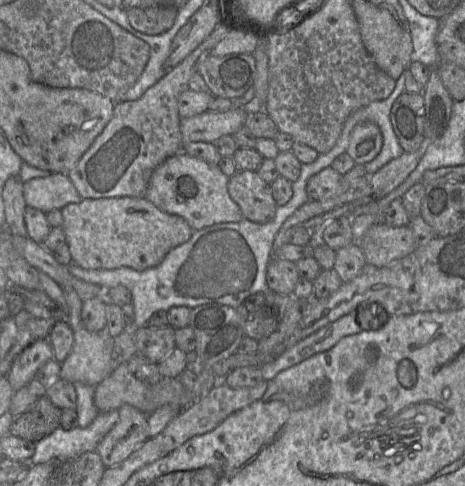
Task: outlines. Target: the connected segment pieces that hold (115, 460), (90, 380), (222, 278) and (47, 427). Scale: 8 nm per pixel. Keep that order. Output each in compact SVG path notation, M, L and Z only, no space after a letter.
M132 406L119 409L119 421L95 450L105 467L113 467L126 460L147 439L147 415Z
M83 322L70 324L74 344L68 357L61 363L60 378L71 383L97 386L116 366L113 338L106 332L91 332Z
M402 74L396 80L395 88L388 98L371 102L351 113L345 120L334 147L327 153L319 154L314 162L301 164L300 176L292 182L291 199L285 205L277 207L275 216L270 222L260 224L244 218L239 222L214 224L194 231L187 242L171 250L158 266L144 271L137 271L129 267L88 270L71 263L67 266L70 273L85 282L101 286L105 291L120 285L128 288L132 293L134 321L132 326L128 326L127 329L133 333L135 330L147 326L151 316L158 311L168 311L175 306L186 306L193 309L210 303L237 308L251 295L269 291L266 273L268 265L273 259L273 242L279 229L287 218L309 201L306 186L310 177L331 166L337 156L347 151L353 128L362 122L369 121L375 123L382 133L383 145L380 153L372 161L364 164L364 168L370 175L404 153L390 120L392 105L404 92L406 92L405 75Z
M40 392L28 410L13 418L9 434L37 443L60 426L61 415L62 409Z

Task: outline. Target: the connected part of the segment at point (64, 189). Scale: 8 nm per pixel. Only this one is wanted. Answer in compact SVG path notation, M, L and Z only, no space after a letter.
M53 173L47 177L32 178L23 182L27 206L47 213L62 209L70 203L79 203L83 198L78 193L68 174Z

